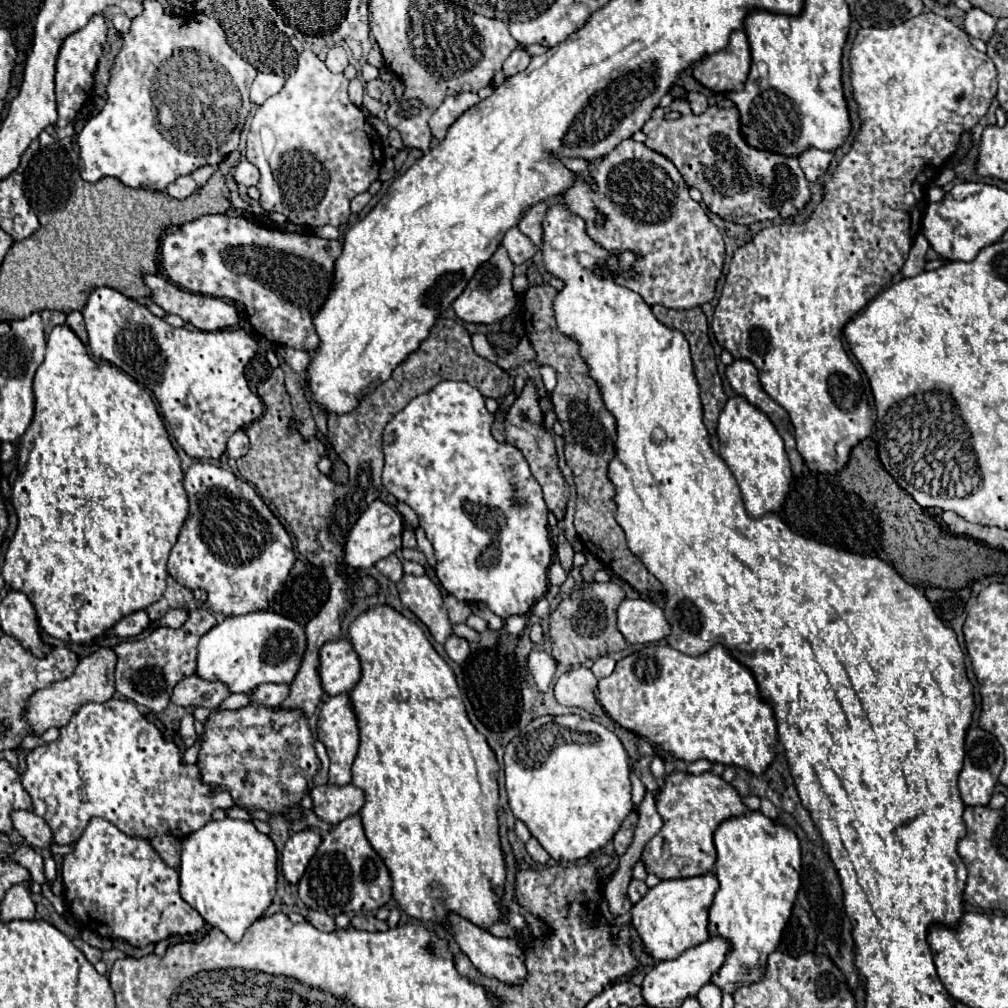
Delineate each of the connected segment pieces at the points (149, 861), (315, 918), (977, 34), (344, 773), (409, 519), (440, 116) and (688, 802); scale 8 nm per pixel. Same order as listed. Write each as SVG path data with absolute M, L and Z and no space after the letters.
M93 818L89 822L87 830L75 844L75 850L65 856L61 874L65 882L65 902L73 918L81 926L91 928L105 938L121 938L133 946L147 946L173 934L193 936L205 926L201 914L193 910L179 894L179 872L161 860L149 840L131 838L103 818Z
M309 910L307 914L307 920L317 928L317 930L323 930L323 932L331 932L335 930L335 920L323 912L315 912L315 910Z
M971 8L963 18L963 30L973 38L981 38L983 42L987 42L989 36L993 36L993 28L995 18L979 8Z
M349 694L333 696L323 704L323 710L319 714L319 740L325 744L327 754L331 758L329 784L337 784L337 786L349 784L351 782L351 764L353 764L357 748L359 748L359 724L357 724L357 716L355 716Z
M398 502L396 506L397 511L401 514L404 522L411 528L419 527L419 519L415 512L405 503Z
M461 92L457 96L449 96L441 102L441 106L433 112L429 120L429 128L437 140L443 140L449 126L471 106L475 106L481 98L475 92Z
M673 772L665 778L665 784L657 794L657 812L663 818L663 828L645 844L641 862L649 874L655 874L661 880L673 880L709 874L713 870L713 832L723 820L743 816L747 808L737 790L721 776L711 772L699 776Z

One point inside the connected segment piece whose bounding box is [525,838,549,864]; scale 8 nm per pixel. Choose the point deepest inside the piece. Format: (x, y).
(539, 855)

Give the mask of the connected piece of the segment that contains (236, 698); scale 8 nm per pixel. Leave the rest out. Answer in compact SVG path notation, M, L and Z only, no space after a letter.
M231 694L229 700L225 700L219 708L243 708L251 702L251 694Z

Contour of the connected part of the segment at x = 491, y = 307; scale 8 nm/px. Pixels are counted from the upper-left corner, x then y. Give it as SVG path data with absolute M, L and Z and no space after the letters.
M499 246L497 252L485 264L481 264L477 268L475 276L469 280L463 294L453 302L455 314L463 322L473 322L473 324L495 324L495 322L503 320L505 316L509 316L513 312L515 302L517 302L511 280L513 280L513 262L509 260L507 250L503 246Z

